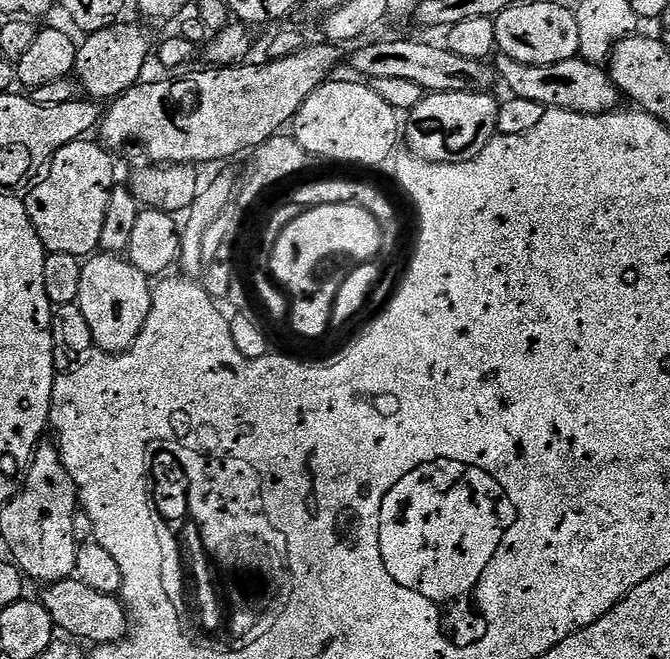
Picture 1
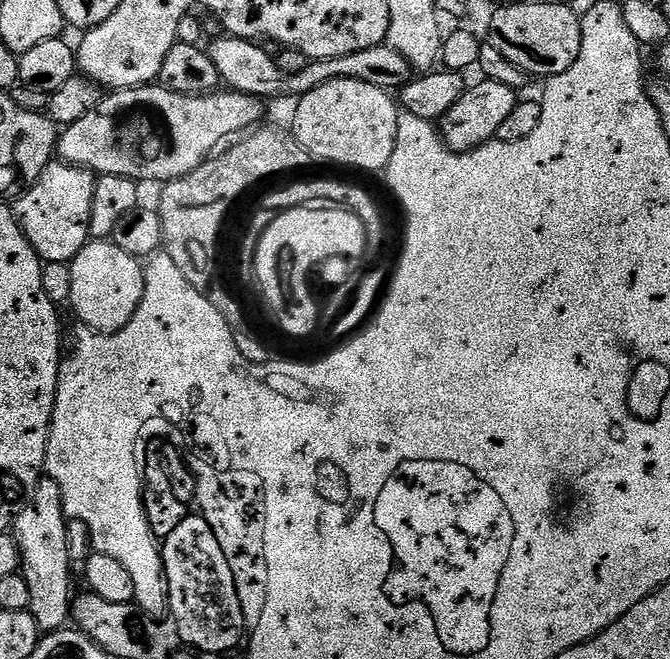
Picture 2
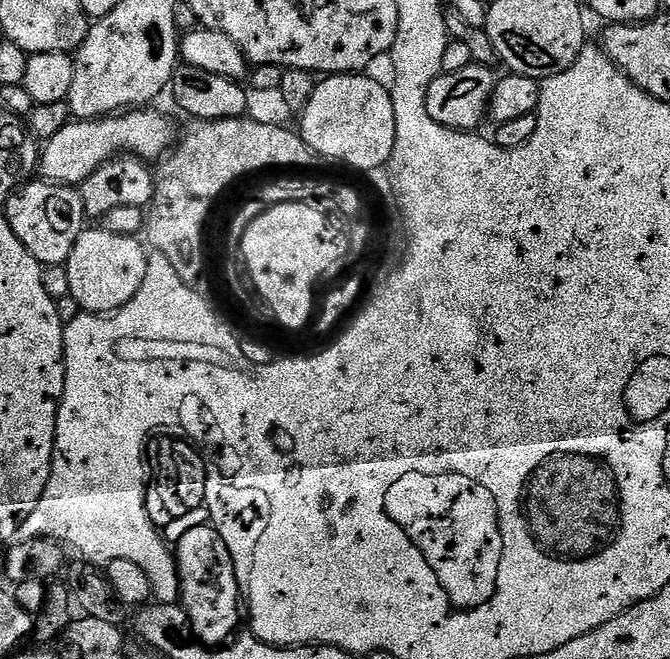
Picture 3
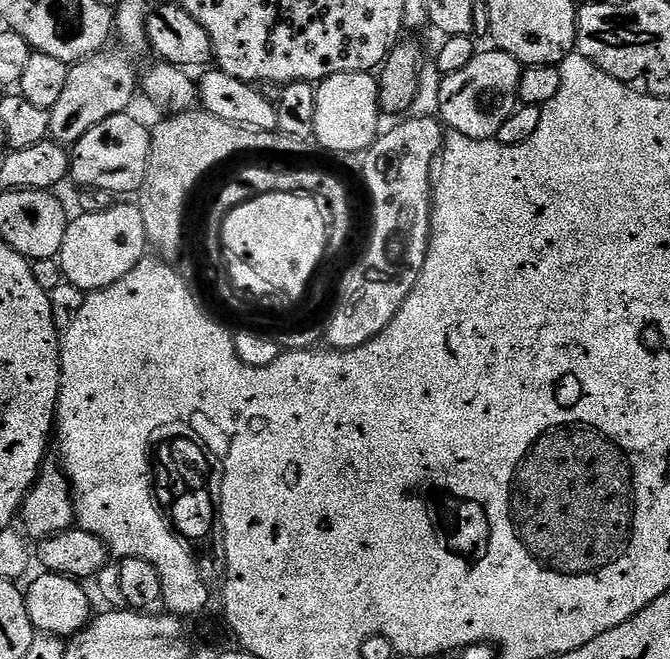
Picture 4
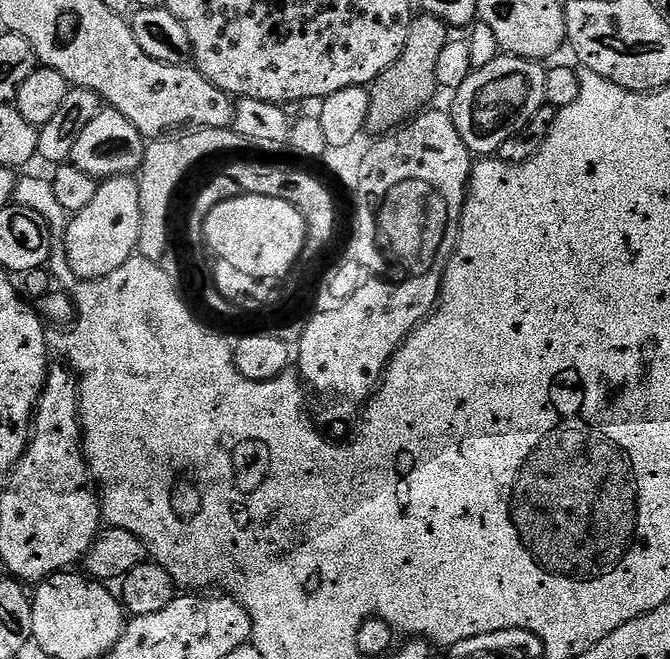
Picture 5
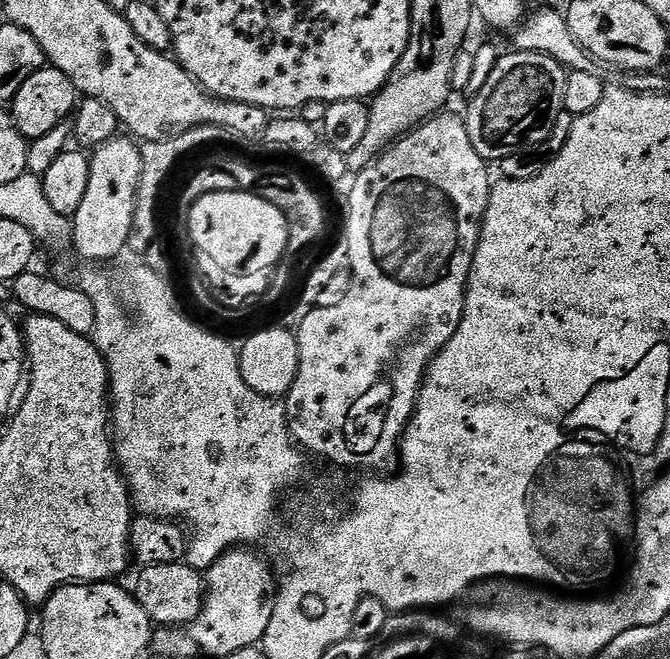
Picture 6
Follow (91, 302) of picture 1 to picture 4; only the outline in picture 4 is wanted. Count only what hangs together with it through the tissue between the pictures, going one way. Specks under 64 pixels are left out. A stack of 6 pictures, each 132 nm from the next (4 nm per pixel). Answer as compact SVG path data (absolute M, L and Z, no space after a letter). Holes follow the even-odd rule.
M116 202L104 212L85 212L77 217L77 220L75 217L68 225L58 263L63 279L67 283L69 280L74 287L81 288L81 293L96 292L126 278L126 274L130 274L130 270L134 270L134 266L145 259L144 248L149 247L148 235L140 209L135 203Z

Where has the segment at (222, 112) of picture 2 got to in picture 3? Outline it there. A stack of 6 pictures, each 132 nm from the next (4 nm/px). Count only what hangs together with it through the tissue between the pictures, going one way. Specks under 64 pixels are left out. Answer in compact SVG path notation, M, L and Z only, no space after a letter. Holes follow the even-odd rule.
M144 106L139 110L102 116L99 120L73 119L43 145L38 156L39 175L54 184L79 186L98 170L100 164L114 156L127 154L145 162L159 161L177 143L178 128L176 132L175 126L162 113L152 110Z

